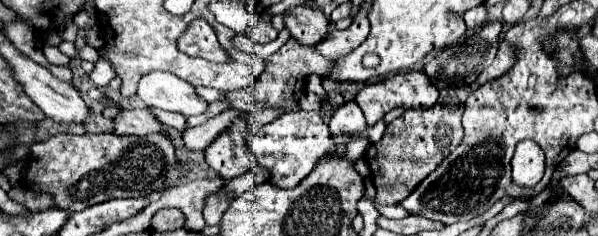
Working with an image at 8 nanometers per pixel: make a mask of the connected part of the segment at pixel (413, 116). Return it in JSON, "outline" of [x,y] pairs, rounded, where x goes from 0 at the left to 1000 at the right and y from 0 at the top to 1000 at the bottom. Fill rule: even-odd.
{"outline":[[[839,174],[829,258],[816,292],[809,292],[809,309],[803,309],[796,352],[779,369],[746,369],[736,394],[729,445],[722,445],[719,462],[679,462],[666,504],[659,504],[645,538],[639,597],[629,606],[629,623],[619,614],[609,665],[625,742],[629,869],[666,869],[696,801],[696,784],[702,784],[702,767],[709,767],[749,665],[749,648],[756,648],[769,614],[776,428],[813,343],[839,326],[860,267],[863,199],[853,174]]]}

